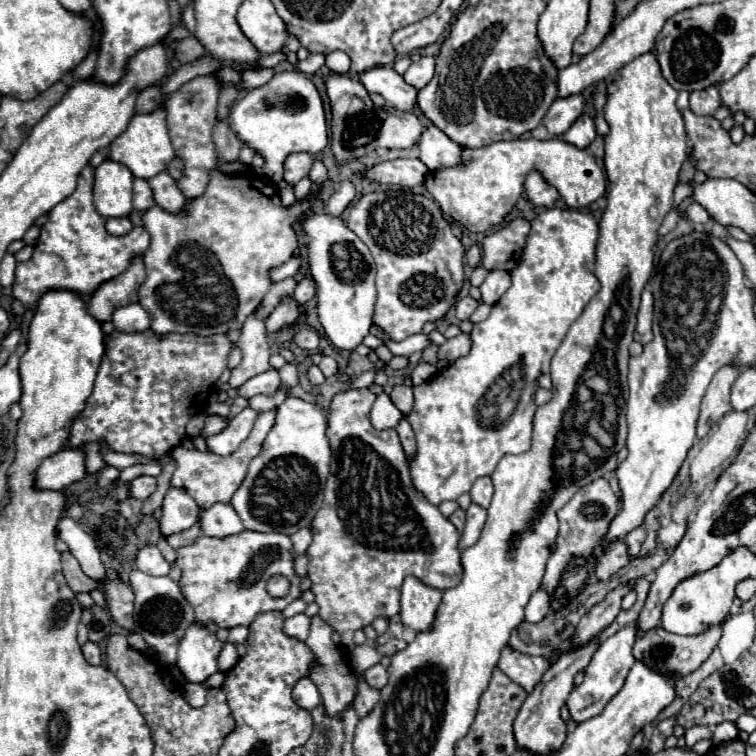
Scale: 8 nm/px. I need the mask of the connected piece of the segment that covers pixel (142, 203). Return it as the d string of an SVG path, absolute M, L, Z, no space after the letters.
M135 178L135 186L133 186L133 208L139 212L145 212L149 208L155 206L155 198L153 198L153 190L149 186L147 180Z

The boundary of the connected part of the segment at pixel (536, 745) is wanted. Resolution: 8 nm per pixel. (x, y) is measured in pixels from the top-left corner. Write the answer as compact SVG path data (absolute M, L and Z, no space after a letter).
M589 640L589 644L585 644L585 648L573 648L573 652L561 654L561 658L555 664L551 664L551 668L545 672L543 680L527 696L527 700L523 702L523 706L515 718L513 728L515 728L515 740L517 740L519 748L537 750L537 754L549 754L551 750L561 748L561 744L567 736L567 726L559 716L559 708L565 704L569 692L573 690L573 676L577 672L583 672L589 666L597 646L599 646L599 640Z

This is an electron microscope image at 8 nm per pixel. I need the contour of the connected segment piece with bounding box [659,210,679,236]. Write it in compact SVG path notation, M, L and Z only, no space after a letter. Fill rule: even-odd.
M671 210L671 212L665 216L665 220L663 220L661 228L659 228L659 236L665 236L667 232L671 232L671 230L675 228L677 220L679 220L679 214L677 214L677 210Z

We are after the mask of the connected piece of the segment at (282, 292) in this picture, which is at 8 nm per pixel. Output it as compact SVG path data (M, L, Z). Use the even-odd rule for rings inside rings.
M287 278L287 280L281 280L281 282L271 284L271 290L269 290L269 292L267 292L267 296L263 298L261 308L259 308L257 316L259 316L259 318L269 316L269 314L271 314L271 310L279 304L279 300L281 300L283 296L293 296L295 284L297 284L297 282L295 282L295 278Z

